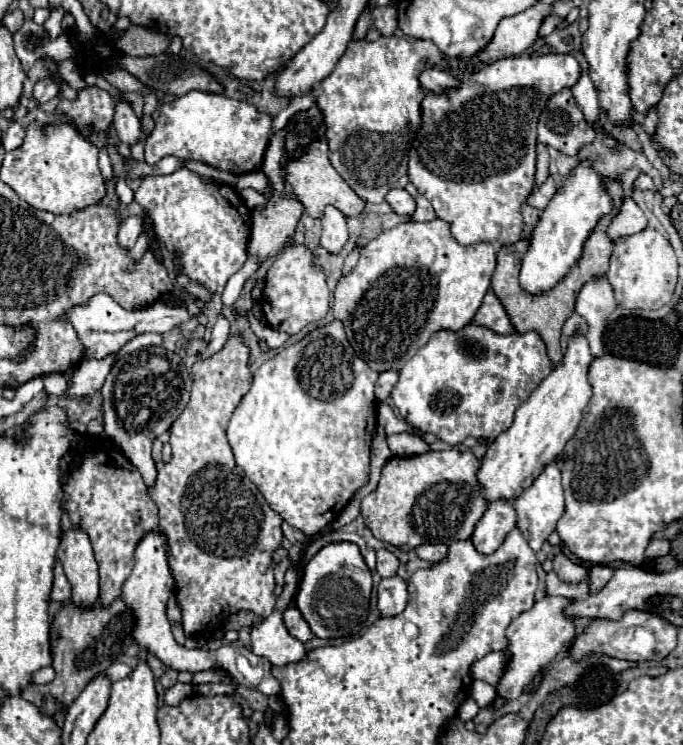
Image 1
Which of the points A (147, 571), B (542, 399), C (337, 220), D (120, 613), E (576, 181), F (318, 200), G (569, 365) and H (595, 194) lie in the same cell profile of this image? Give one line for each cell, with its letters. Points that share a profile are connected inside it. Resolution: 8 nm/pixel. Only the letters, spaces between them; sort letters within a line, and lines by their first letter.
A
B G
C
D
E H
F

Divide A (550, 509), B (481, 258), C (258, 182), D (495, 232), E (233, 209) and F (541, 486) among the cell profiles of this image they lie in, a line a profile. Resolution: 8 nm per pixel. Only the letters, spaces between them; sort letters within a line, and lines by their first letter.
A F
B
C
D
E

